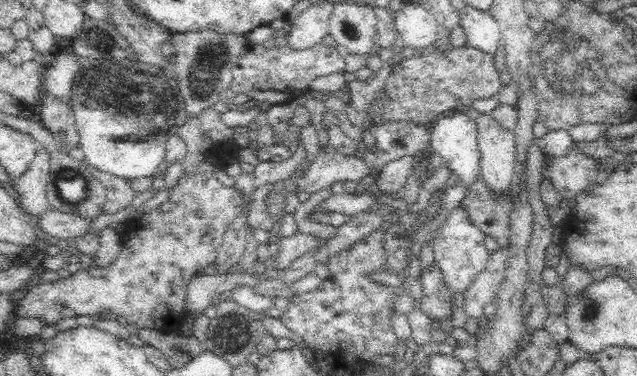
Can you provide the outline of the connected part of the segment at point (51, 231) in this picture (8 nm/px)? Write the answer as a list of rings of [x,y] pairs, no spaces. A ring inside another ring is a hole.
[[[49,209],[36,222],[42,234],[48,234],[49,241],[64,244],[68,238],[83,236],[90,226],[90,221],[76,214],[66,214]]]

